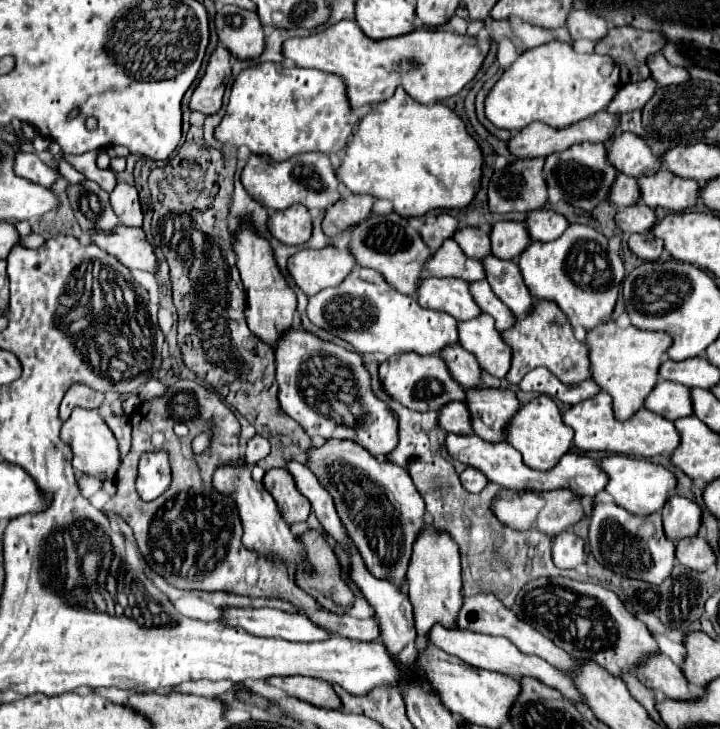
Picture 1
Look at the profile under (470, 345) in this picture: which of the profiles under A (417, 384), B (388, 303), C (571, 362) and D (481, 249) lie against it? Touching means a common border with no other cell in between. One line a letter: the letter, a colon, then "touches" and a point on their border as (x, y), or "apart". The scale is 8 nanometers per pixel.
A: apart
B: touches (458, 333)
C: touches (511, 350)
D: apart

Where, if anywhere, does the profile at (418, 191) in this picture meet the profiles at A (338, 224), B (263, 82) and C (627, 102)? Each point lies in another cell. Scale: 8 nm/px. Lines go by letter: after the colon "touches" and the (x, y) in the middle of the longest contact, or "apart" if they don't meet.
A: touches (362, 194)
B: touches (351, 135)
C: apart

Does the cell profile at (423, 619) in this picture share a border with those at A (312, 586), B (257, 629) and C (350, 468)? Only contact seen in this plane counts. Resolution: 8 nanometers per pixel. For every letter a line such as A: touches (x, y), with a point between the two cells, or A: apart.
A: apart
B: apart
C: touches (411, 554)

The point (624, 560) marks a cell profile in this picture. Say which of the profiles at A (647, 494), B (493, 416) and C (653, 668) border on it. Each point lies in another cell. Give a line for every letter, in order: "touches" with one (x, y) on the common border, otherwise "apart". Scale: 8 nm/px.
A: touches (636, 514)
B: apart
C: apart

